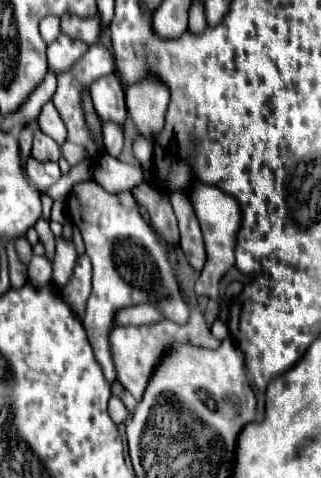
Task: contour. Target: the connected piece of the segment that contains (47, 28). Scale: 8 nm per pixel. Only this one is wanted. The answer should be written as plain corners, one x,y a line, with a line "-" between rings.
46,16
40,22
40,34
48,44
54,42
60,36
60,18
58,16

